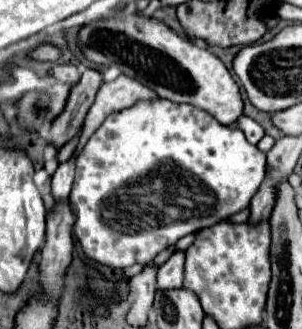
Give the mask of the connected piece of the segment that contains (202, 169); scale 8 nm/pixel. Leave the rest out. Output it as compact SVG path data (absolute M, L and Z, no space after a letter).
M164 98L136 102L132 108L124 108L120 112L114 112L112 116L108 116L102 122L102 126L92 134L92 138L88 140L88 144L84 146L80 156L76 158L74 190L70 192L70 206L76 214L76 222L72 226L72 232L78 238L84 254L98 264L104 264L110 268L126 268L132 264L146 264L162 250L176 244L182 236L194 234L194 232L208 228L208 226L214 226L216 222L226 220L236 212L240 212L242 208L246 208L250 204L250 198L256 194L260 182L264 180L264 166L266 166L266 154L260 152L256 146L252 146L240 130L234 130L230 126L220 124L210 112L204 112L200 108L192 108L190 104L176 104L176 102L170 102Z

